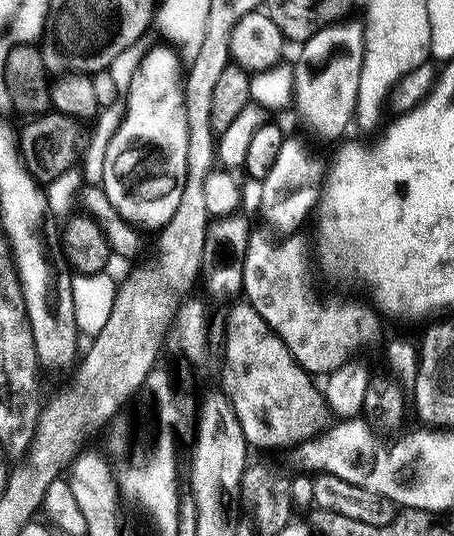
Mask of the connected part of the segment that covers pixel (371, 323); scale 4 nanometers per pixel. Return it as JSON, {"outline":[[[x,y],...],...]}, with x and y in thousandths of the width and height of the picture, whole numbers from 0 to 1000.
{"outline":[[[568,429],[553,431],[551,448],[542,453],[542,472],[537,474],[537,489],[533,491],[533,552],[540,565],[551,567],[564,578],[564,586],[573,586],[573,593],[581,593],[581,601],[590,601],[590,608],[619,631],[626,646],[634,646],[634,653],[643,660],[643,668],[652,668],[652,675],[665,685],[672,694],[685,698],[725,698],[736,694],[742,687],[756,687],[767,677],[782,670],[780,664],[795,649],[815,649],[833,634],[833,597],[837,590],[822,573],[797,567],[716,567],[714,562],[700,560],[689,541],[683,539],[683,530],[674,519],[674,470],[678,478],[678,463],[656,450],[656,444],[621,444],[610,450],[615,455],[601,455],[599,450],[586,442],[575,440]]]}

